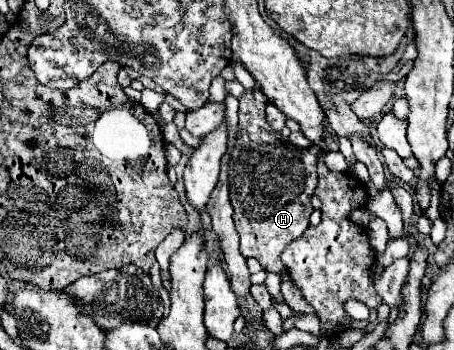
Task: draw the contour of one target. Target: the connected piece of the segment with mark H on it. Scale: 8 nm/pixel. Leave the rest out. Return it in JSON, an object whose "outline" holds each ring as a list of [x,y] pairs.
{"outline":[[[260,89],[246,91],[240,97],[240,131],[230,167],[230,201],[234,207],[234,223],[240,235],[240,253],[254,257],[262,267],[278,277],[288,269],[280,255],[284,247],[308,229],[312,215],[310,199],[316,189],[316,155],[310,149],[292,145],[280,133],[270,131],[266,121],[266,97]]]}

